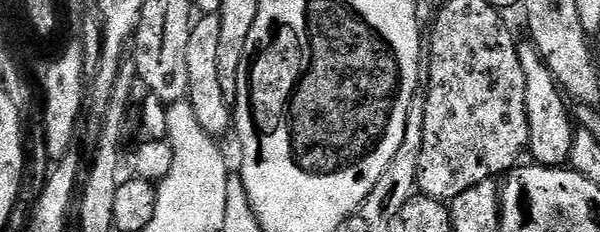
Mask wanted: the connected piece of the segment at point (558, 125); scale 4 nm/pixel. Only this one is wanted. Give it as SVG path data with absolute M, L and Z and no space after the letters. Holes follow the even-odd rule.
M532 42L518 43L517 53L523 66L527 82L527 126L529 127L528 155L536 163L545 164L548 168L559 168L569 163L573 149L575 120L571 108L565 105L566 97L557 86L557 80L551 74L549 65L545 64L541 52ZM533 155L533 156L532 156Z

